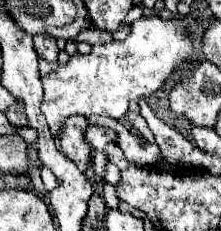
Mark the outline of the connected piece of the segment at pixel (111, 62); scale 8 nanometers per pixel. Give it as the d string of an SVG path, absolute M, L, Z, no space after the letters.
M152 17L138 19L130 27L130 35L124 41L94 45L88 55L76 53L68 63L58 65L50 75L42 77L42 113L46 115L56 141L60 139L60 129L68 117L98 115L120 119L128 111L128 103L160 91L166 79L180 77L188 71L194 45L192 37L182 27L182 21Z

